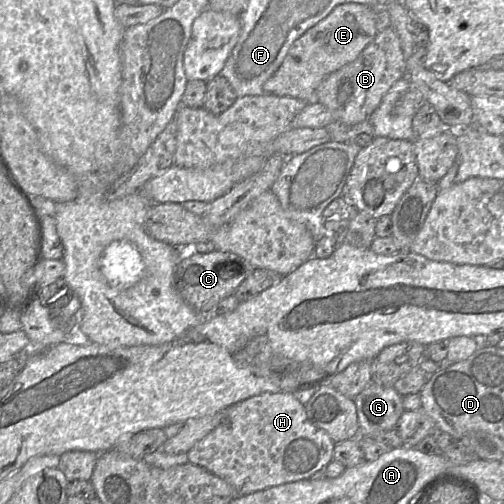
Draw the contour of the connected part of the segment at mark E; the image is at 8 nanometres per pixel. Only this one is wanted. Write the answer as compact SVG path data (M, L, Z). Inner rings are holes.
M358 3L336 6L328 16L309 28L291 45L278 70L264 83L265 94L308 101L324 78L354 61L377 35L376 13Z

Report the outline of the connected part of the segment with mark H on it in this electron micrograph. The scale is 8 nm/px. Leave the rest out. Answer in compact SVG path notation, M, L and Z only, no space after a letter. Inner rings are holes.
M290 392L262 393L221 411L220 423L186 453L188 462L204 468L230 483L239 495L303 479L325 477L325 467L333 460L335 442L313 425L304 404Z

